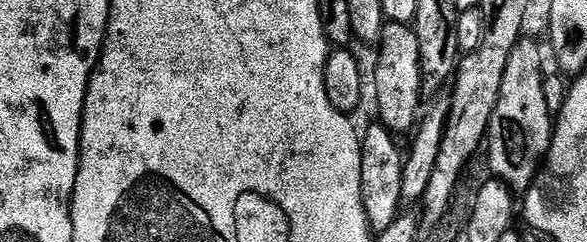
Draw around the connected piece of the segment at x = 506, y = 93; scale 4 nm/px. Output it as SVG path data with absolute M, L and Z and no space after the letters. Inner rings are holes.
M536 41L532 46L522 46L517 50L514 46L507 57L507 66L504 68L503 80L499 88L498 102L491 112L489 129L484 139L484 152L490 157L490 174L503 183L515 195L525 195L538 177L539 169L550 151L550 140L554 132L555 119L552 117L552 102L547 97L544 85L544 65L542 51Z

